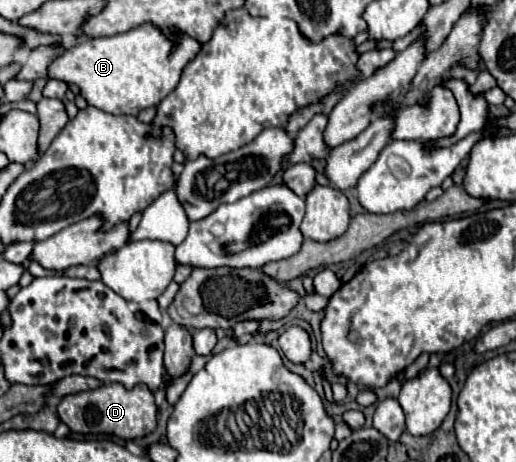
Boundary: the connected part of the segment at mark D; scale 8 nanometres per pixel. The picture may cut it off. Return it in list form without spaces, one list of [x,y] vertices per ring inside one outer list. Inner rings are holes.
[[[102,384],[100,388],[70,394],[60,400],[58,416],[60,420],[78,434],[114,434],[124,440],[136,436],[148,436],[156,428],[156,402],[154,394],[146,384],[138,384],[132,390],[122,384]]]

